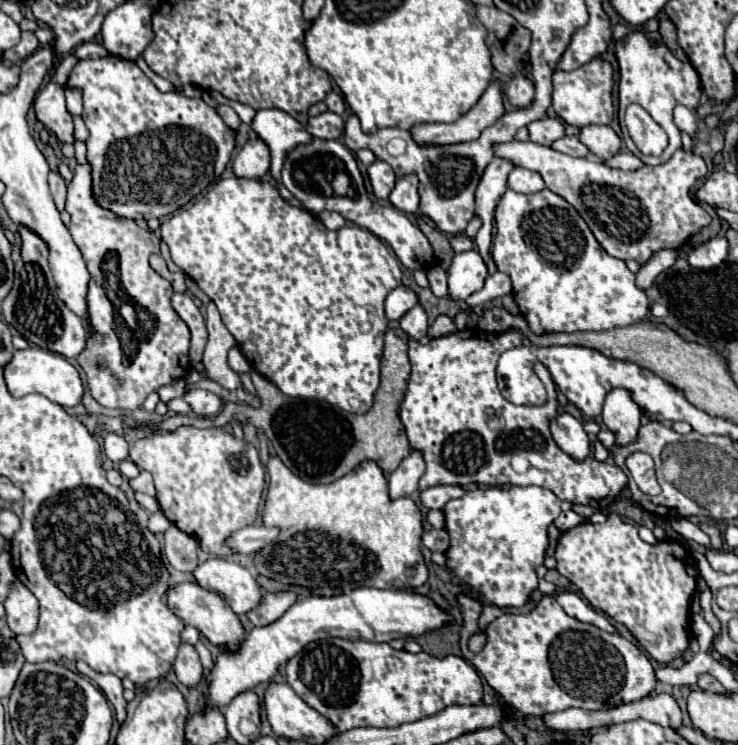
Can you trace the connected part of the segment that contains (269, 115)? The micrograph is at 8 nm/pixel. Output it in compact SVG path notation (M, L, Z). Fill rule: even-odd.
M275 108L259 110L255 114L255 118L253 118L251 128L271 148L271 174L273 174L273 178L279 184L281 196L287 202L291 202L293 206L301 206L301 202L295 202L295 198L281 184L281 166L283 166L287 154L295 146L309 144L313 140L313 136L293 116L289 116L283 110L275 110Z

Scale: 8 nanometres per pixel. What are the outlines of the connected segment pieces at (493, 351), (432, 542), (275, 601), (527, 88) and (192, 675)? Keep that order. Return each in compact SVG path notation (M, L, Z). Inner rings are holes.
M465 328L441 338L431 340L429 344L419 344L417 340L409 342L409 362L411 362L411 378L405 392L405 400L399 408L399 420L405 428L411 450L421 450L425 460L425 474L419 480L419 488L431 488L437 484L485 484L485 486L543 486L553 490L561 500L573 504L587 504L597 510L605 510L619 492L627 486L627 476L621 468L611 466L607 462L597 462L587 458L583 462L575 462L567 456L549 432L549 422L557 414L557 392L555 382L549 370L543 364L537 364L537 376L543 382L549 400L543 406L515 406L507 402L499 392L496 378L496 368L501 352L522 345L522 334L518 330L509 330L503 334L491 334L479 328ZM511 456L523 456L529 460L531 470L541 472L539 480L525 480L525 474L517 474L511 468Z
M431 530L421 536L421 544L431 552L447 550L447 532L445 530Z
M279 592L279 594L265 594L263 602L259 608L251 610L247 616L255 626L267 626L273 624L275 620L279 620L289 606L295 602L295 594L293 592Z
M525 76L511 78L505 88L505 96L511 102L511 106L515 106L515 108L527 108L533 100L533 94L535 94L535 86Z
M181 644L177 660L173 664L173 670L181 684L187 688L195 688L203 678L203 666L199 662L199 656L191 644Z

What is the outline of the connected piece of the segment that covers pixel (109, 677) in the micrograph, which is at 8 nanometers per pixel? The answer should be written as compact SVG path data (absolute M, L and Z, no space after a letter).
M83 660L77 662L77 670L85 676L89 676L93 682L97 682L97 686L103 690L103 694L107 696L107 700L115 706L115 714L117 714L117 722L123 724L123 718L125 718L125 698L123 698L123 684L121 680L115 676L115 674L99 674L95 670L91 670Z

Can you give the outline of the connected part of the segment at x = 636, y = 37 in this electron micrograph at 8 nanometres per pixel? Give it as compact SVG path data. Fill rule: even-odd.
M631 30L625 38L617 40L615 56L619 62L619 122L621 122L621 130L623 130L623 140L625 140L627 148L637 158L641 158L645 164L651 164L651 166L665 164L673 156L673 152L681 148L681 132L673 122L673 108L675 108L675 104L683 104L691 110L697 110L699 98L701 98L699 76L691 64L677 60L663 42L649 38L643 30ZM629 104L643 106L651 114L651 118L669 134L669 150L665 152L665 156L659 156L659 158L645 156L635 146L635 142L631 140L631 136L625 128L625 122L623 122L625 108Z

